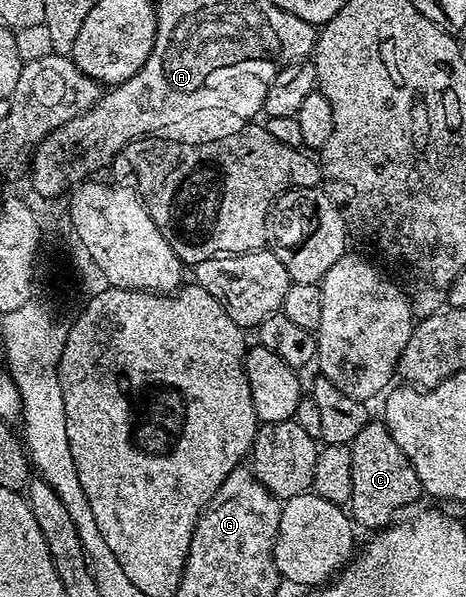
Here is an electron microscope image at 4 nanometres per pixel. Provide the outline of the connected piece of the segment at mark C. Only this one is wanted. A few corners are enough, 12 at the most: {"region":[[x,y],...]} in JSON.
{"region":[[382,420],[349,448],[348,513],[389,527],[423,493],[416,468]]}

